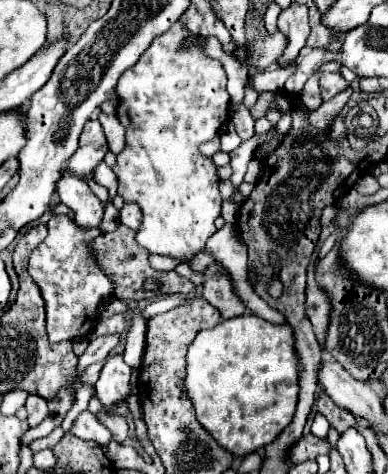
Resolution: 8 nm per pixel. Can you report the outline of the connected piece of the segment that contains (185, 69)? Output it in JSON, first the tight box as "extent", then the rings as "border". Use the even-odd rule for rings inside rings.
{"extent":[113,22,229,260],"border":[[[175,22],[159,38],[153,38],[151,48],[147,48],[139,62],[127,68],[115,88],[119,98],[117,116],[125,126],[125,148],[117,154],[117,164],[113,172],[117,174],[119,188],[117,194],[125,202],[135,202],[143,210],[143,222],[137,230],[135,240],[153,254],[169,254],[181,260],[191,260],[199,254],[211,234],[217,232],[213,226],[215,218],[221,214],[221,194],[219,194],[219,174],[217,166],[209,156],[199,152],[203,142],[219,136],[221,128],[229,120],[229,94],[227,94],[227,74],[219,60],[205,54],[205,38],[189,32],[181,22]]]}

